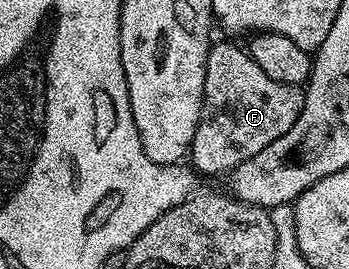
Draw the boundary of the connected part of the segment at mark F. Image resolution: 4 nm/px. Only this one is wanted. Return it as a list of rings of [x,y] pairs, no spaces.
[[[214,43],[207,54],[205,81],[203,82],[203,106],[199,114],[199,122],[195,126],[195,138],[189,147],[188,159],[192,167],[202,177],[228,174],[239,167],[247,158],[255,158],[263,146],[271,146],[275,138],[287,134],[291,126],[295,126],[295,118],[305,105],[304,91],[298,85],[287,82],[275,82],[255,61],[250,58],[248,51],[237,44]]]

